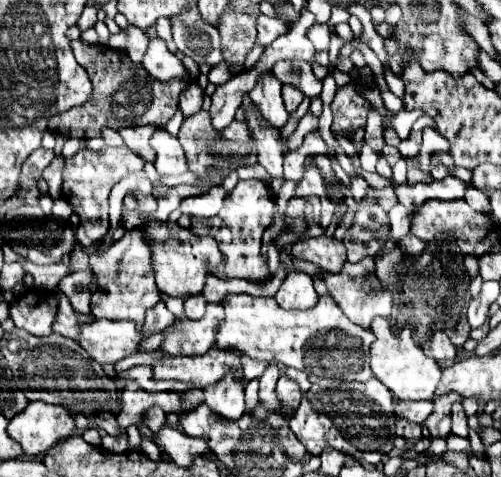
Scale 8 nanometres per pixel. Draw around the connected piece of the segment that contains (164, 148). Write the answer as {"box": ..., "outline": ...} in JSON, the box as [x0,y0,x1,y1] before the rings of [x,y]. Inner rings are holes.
{"box":[150,130,188,174],"outline":[[[156,130],[150,140],[154,152],[156,152],[156,170],[158,174],[182,174],[188,170],[184,150],[178,142],[178,138],[170,136],[166,130]]]}

